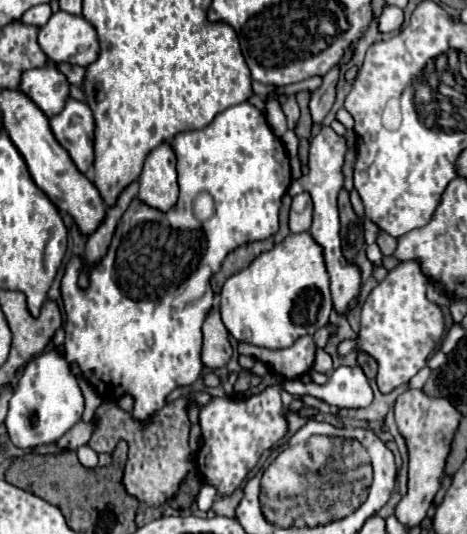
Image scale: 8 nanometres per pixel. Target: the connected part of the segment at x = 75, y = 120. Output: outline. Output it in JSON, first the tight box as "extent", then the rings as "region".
{"extent":[50,97,94,173],"region":[[[68,97],[64,109],[50,117],[50,129],[56,141],[70,153],[76,167],[86,173],[94,163],[94,117],[90,117],[86,103]]]}

